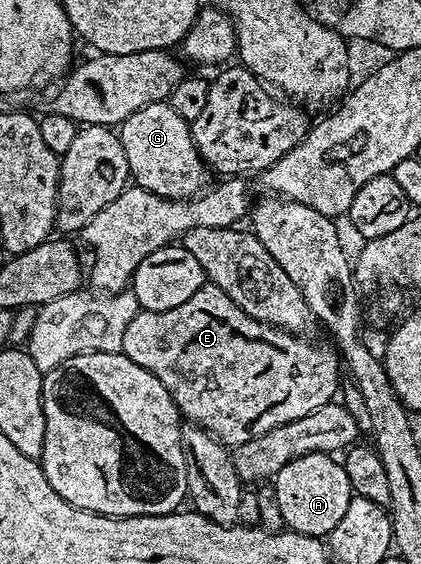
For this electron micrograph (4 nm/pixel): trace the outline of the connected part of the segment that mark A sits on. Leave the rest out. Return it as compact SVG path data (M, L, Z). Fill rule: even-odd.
M304 454L293 458L280 468L272 483L276 504L280 506L285 525L297 534L325 539L340 524L352 497L350 481L345 465L337 457L328 454Z

